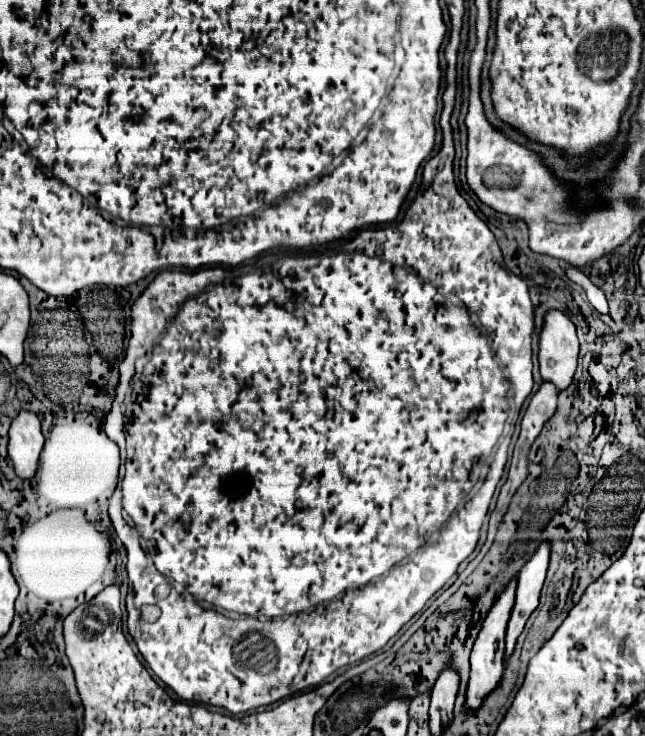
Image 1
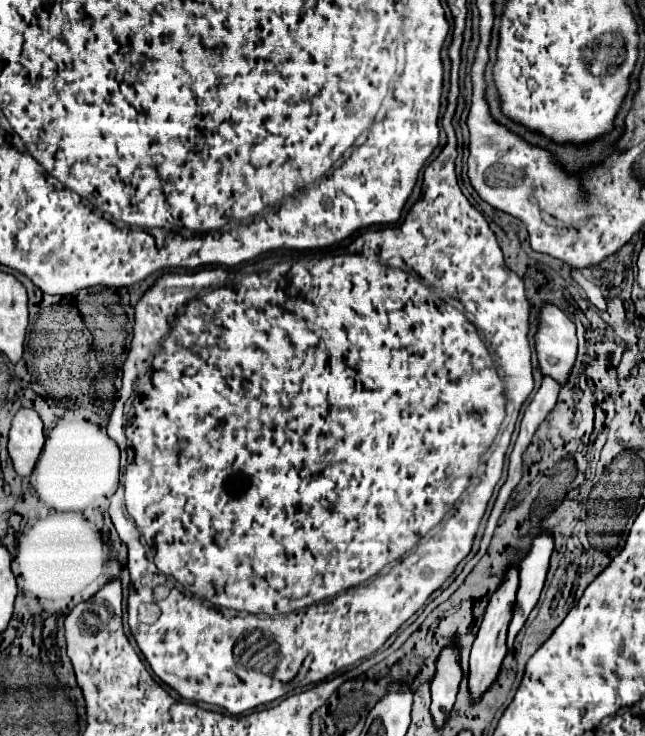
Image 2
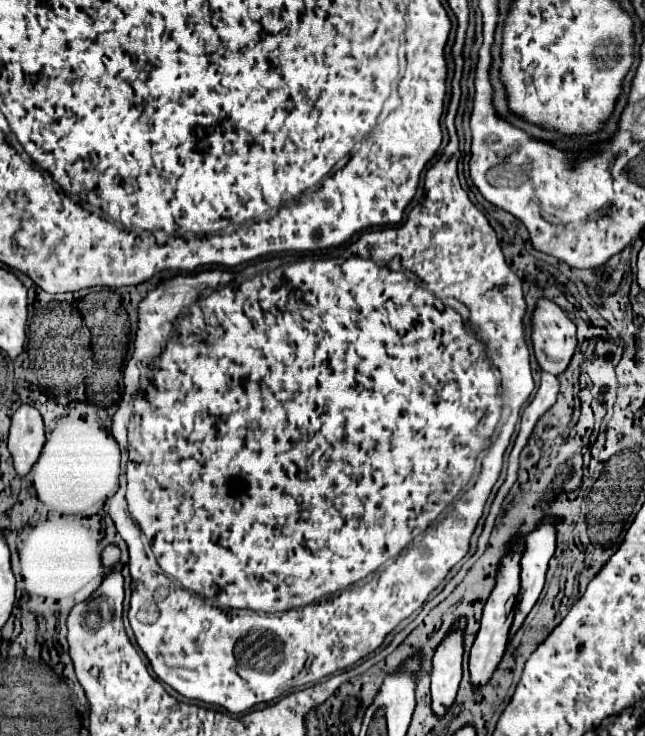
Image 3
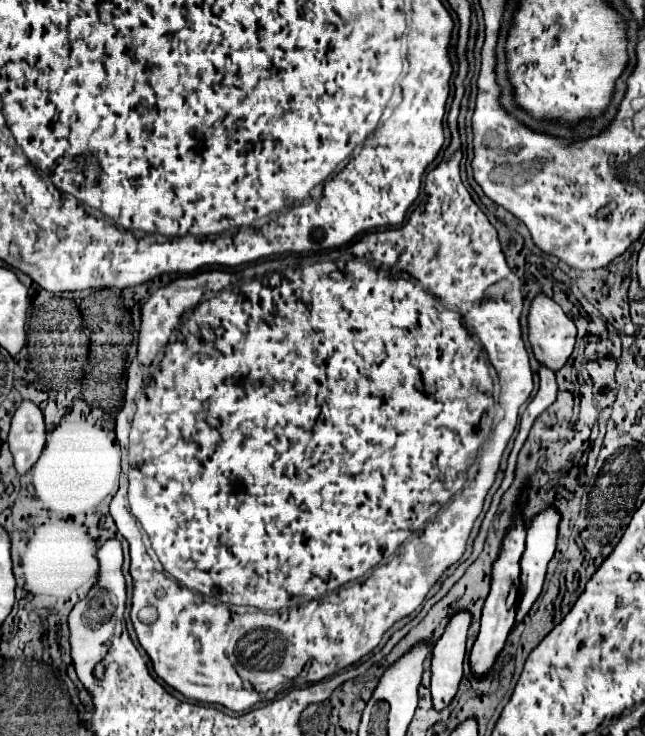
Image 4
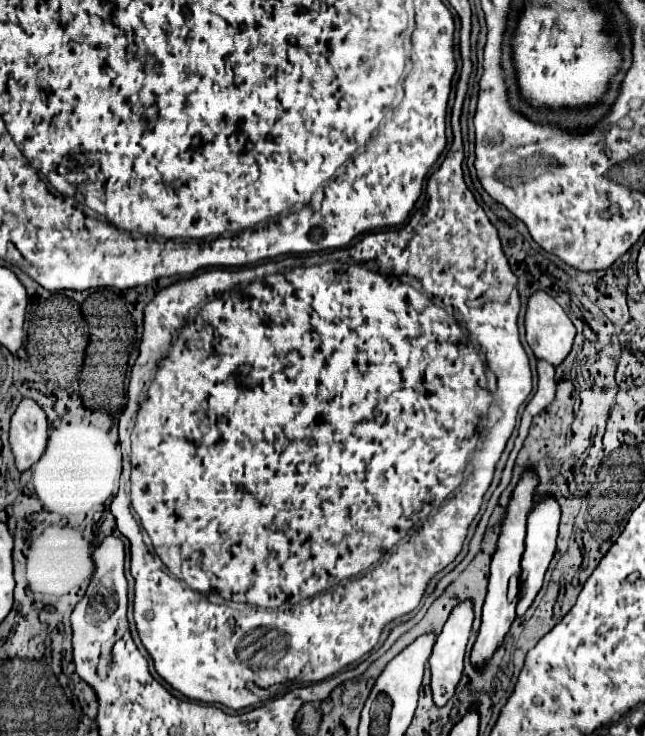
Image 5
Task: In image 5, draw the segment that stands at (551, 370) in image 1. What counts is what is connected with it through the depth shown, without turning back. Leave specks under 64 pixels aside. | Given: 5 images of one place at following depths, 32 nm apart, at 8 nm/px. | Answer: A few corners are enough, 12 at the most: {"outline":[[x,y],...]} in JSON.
{"outline":[[550,294],[530,296],[526,340],[554,368],[576,328]]}

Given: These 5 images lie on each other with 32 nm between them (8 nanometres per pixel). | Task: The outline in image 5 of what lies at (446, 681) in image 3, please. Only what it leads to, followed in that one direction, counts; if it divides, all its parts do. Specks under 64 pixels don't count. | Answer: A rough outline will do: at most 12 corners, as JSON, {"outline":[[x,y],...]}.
{"outline":[[458,604],[432,656],[432,696],[444,706],[462,678],[474,612]]}

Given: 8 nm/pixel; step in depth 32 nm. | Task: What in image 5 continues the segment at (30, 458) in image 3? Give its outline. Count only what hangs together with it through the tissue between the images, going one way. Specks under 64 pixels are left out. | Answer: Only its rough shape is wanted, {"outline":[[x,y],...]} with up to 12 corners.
{"outline":[[24,398],[10,422],[18,472],[46,450],[44,410]]}

